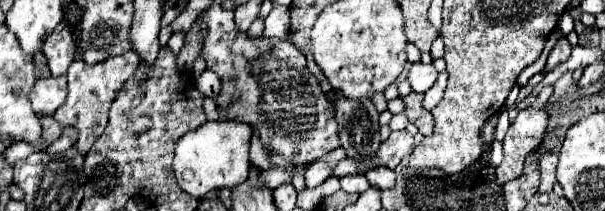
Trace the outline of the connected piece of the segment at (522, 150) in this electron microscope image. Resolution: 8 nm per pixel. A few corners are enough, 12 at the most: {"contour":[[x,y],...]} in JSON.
{"contour":[[552,94],[520,110],[504,138],[498,184],[522,174],[526,156],[542,142],[548,116],[540,110]]}

